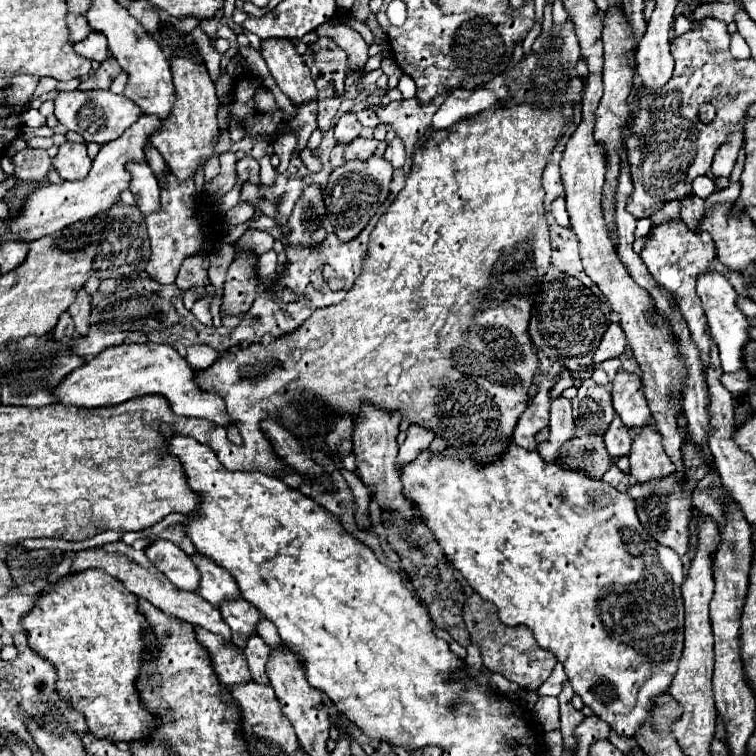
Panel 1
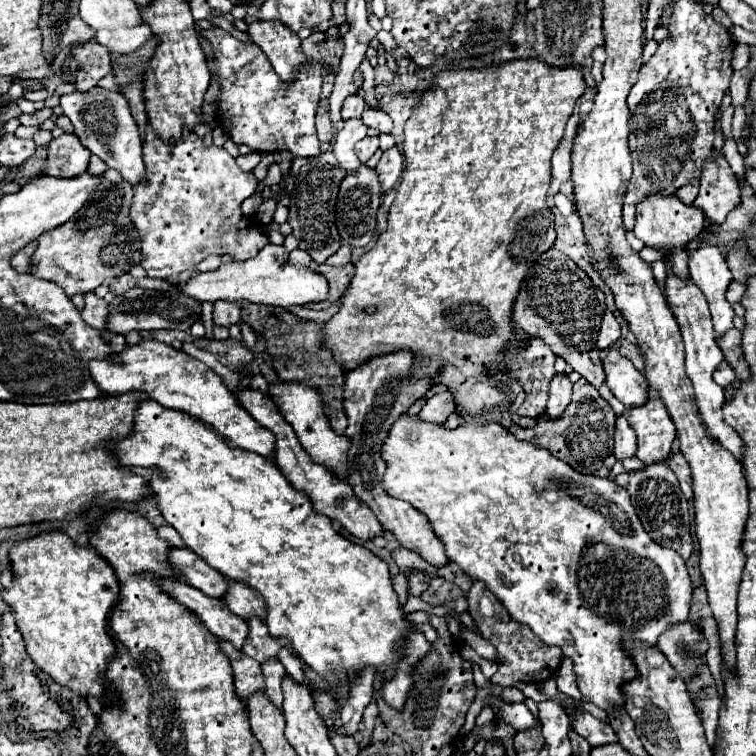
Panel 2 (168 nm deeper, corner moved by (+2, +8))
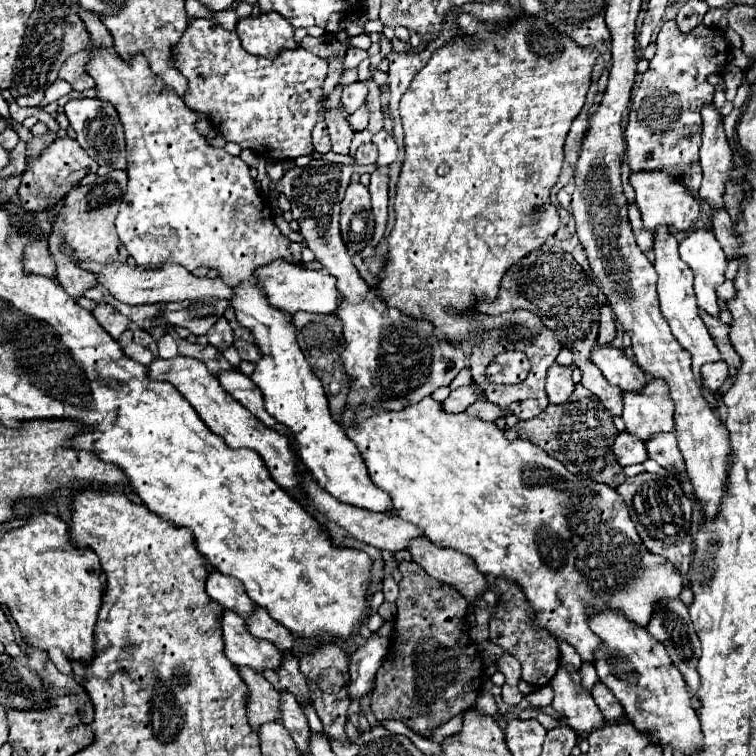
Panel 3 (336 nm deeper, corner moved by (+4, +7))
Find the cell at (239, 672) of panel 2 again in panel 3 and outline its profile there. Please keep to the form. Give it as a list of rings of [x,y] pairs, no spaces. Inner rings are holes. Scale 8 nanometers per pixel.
[[[241,666],[245,684],[249,686],[247,696],[247,716],[251,728],[259,728],[267,722],[279,722],[279,692],[263,678],[261,672]]]

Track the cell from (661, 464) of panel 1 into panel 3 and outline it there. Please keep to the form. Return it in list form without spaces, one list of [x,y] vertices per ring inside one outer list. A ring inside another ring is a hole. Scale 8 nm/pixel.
[[[653,378],[639,394],[623,394],[623,422],[627,432],[641,440],[659,432],[671,432],[675,422],[667,382]]]

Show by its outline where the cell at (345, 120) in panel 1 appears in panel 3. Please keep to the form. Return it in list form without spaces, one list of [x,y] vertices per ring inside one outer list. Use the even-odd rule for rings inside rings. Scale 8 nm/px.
[[[353,82],[349,86],[343,86],[343,98],[341,98],[341,104],[347,112],[355,112],[359,106],[363,106],[365,98],[367,98],[367,86],[363,82]]]

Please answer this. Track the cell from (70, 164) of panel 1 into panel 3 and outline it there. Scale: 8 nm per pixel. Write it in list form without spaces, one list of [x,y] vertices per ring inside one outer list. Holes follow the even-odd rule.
[[[65,136],[65,138],[57,138],[51,146],[47,146],[41,156],[33,162],[29,162],[27,170],[21,176],[21,186],[17,190],[19,196],[19,204],[27,210],[27,212],[43,212],[47,208],[51,208],[53,204],[57,204],[59,200],[65,198],[65,194],[75,188],[79,184],[79,180],[83,176],[87,176],[89,172],[97,172],[97,162],[79,146],[77,140]]]

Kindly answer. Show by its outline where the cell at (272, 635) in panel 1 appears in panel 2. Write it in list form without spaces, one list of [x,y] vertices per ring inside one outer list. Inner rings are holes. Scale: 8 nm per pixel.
[[[281,647],[281,657],[279,657],[279,661],[285,665],[287,673],[289,673],[295,681],[303,681],[303,679],[305,679],[305,677],[303,677],[303,663],[301,663],[293,653],[289,653],[289,649]]]

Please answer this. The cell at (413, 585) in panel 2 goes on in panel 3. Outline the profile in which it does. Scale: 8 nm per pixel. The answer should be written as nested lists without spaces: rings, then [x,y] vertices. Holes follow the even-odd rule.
[[[401,562],[399,572],[403,574],[403,580],[399,582],[399,598],[395,602],[397,616],[393,622],[391,646],[383,666],[377,672],[377,688],[371,694],[371,710],[379,722],[393,718],[403,722],[417,734],[429,734],[433,728],[445,724],[455,714],[475,706],[475,698],[483,684],[483,662],[479,662],[479,650],[469,642],[469,628],[465,624],[465,598],[451,586],[431,578],[415,562]]]

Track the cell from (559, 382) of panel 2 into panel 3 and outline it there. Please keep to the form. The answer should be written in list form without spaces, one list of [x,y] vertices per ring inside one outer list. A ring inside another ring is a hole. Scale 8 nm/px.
[[[557,362],[547,370],[545,390],[547,390],[549,402],[561,404],[561,402],[565,402],[565,400],[571,396],[571,392],[573,392],[571,372],[573,372],[571,366],[561,366],[561,364],[557,364]]]

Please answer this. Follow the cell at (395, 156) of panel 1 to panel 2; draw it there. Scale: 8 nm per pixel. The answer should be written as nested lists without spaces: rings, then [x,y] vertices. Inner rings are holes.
[[[391,147],[391,149],[383,151],[383,157],[377,163],[377,173],[379,173],[379,179],[381,179],[383,191],[391,189],[397,183],[401,171],[403,171],[403,157],[401,157],[399,149]]]

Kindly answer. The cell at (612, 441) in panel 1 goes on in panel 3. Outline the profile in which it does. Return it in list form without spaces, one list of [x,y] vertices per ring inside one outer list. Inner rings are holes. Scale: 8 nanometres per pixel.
[[[621,432],[613,444],[615,458],[621,466],[631,466],[631,464],[641,464],[647,460],[647,450],[645,444],[639,442],[639,438],[631,438],[631,434]]]

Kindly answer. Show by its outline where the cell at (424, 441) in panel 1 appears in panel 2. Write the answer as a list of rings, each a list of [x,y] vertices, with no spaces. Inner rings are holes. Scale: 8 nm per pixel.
[[[437,393],[433,395],[421,409],[419,413],[419,419],[427,419],[429,423],[435,423],[435,425],[441,425],[451,413],[453,413],[453,397],[451,393]]]

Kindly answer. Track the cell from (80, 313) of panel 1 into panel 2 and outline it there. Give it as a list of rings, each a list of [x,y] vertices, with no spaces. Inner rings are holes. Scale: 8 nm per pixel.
[[[85,293],[85,307],[81,311],[83,321],[93,329],[105,329],[105,317],[107,317],[107,301],[99,299],[95,293]]]

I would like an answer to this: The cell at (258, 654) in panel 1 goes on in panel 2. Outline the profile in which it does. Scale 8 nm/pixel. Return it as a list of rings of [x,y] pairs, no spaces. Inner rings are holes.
[[[265,661],[261,663],[263,669],[263,679],[265,679],[265,693],[269,693],[271,701],[281,707],[283,695],[281,695],[281,677],[285,675],[285,667],[281,665],[281,661]]]

